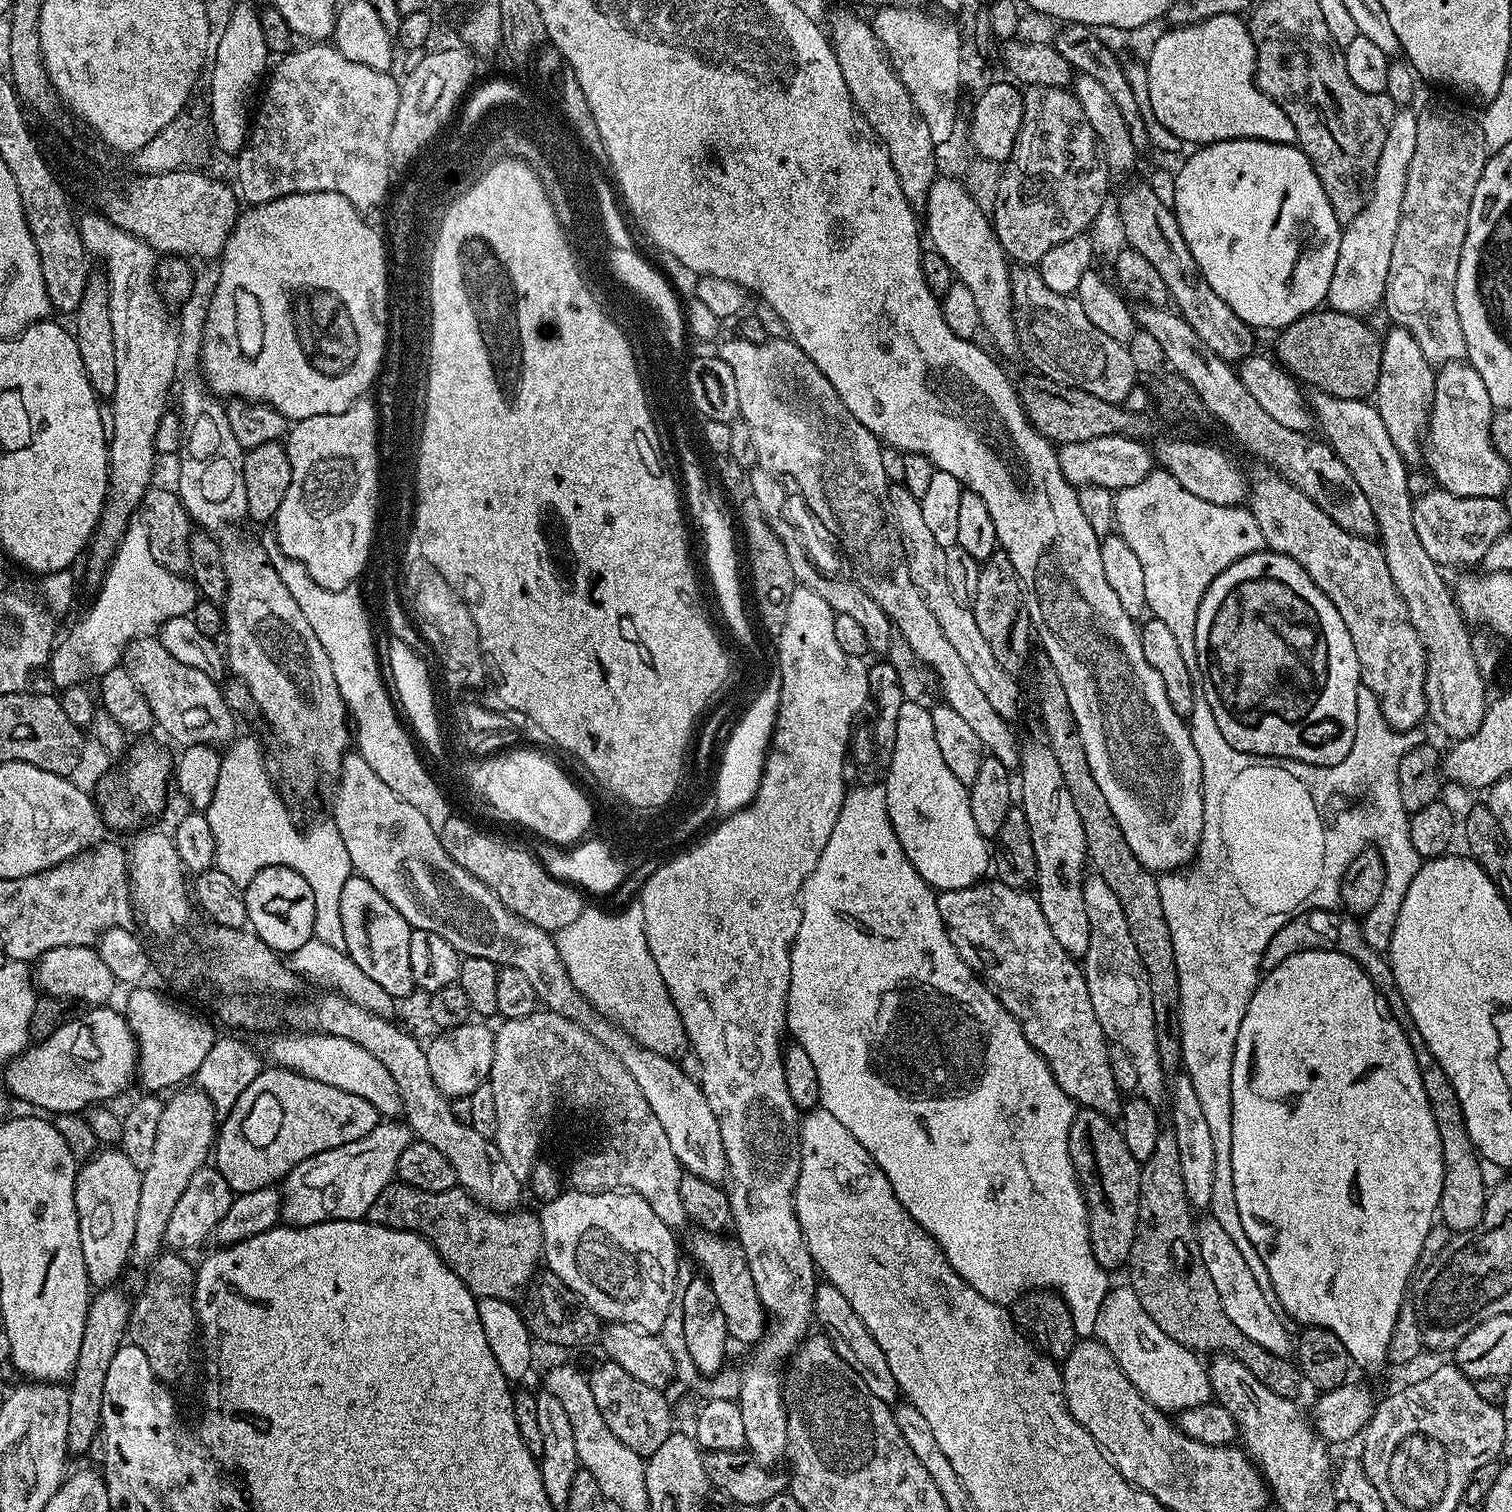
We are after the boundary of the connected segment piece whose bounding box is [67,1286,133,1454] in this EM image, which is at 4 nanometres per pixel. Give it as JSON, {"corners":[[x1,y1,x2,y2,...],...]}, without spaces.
{"corners":[[109,1286,101,1288,91,1297,88,1313,86,1314,86,1326,82,1334,82,1350,78,1354,78,1362,76,1369,70,1378,72,1388,68,1393,68,1451,76,1454,76,1452,84,1452,92,1443,97,1443,100,1436,100,1415,102,1414,102,1394,106,1386,106,1373,110,1371,110,1362,114,1359,114,1354,118,1354,118,1350,125,1347,126,1337,128,1336,128,1322,132,1318,133,1301,128,1300,128,1296,124,1292,119,1292,119,1287]]}

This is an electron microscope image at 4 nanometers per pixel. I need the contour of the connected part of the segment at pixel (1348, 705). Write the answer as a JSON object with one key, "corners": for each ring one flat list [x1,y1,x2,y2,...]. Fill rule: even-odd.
{"corners":[[1261,550,1243,556,1225,572,1218,574,1214,582,1210,582,1202,598,1202,606,1198,606,1196,668,1202,685,1202,699,1210,706,1214,722,1218,722,1218,730,1222,730,1222,738,1226,738,1226,742,1230,742,1230,746,1234,746,1239,752,1270,756,1277,760,1297,760,1318,766,1334,766,1342,762,1346,754,1350,754,1350,746,1354,746,1354,734,1358,730,1358,690,1362,686,1358,654,1354,650,1354,642,1350,642,1350,630,1346,630,1342,614,1338,614,1334,602,1330,602,1326,593,1312,581,1310,574,1294,558,1283,556,1280,552]]}

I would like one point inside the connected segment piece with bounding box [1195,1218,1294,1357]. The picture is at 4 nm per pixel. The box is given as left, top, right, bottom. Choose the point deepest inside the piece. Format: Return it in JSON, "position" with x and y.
{"position":[1246,1304]}

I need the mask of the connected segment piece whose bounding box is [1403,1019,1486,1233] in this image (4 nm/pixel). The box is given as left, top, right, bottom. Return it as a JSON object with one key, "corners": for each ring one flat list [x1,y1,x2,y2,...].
{"corners":[[1405,1019,1403,1025,1404,1031,1408,1033,1408,1040,1412,1043,1412,1049,1420,1067,1426,1098,1430,1102,1430,1110,1434,1114,1434,1122,1438,1126,1438,1138,1442,1138,1444,1181,1442,1182,1438,1216,1453,1233,1465,1232,1474,1226,1478,1226,1478,1222,1484,1216,1486,1189,1482,1178,1482,1166,1480,1165,1482,1157,1476,1151,1474,1142,1466,1130,1462,1106,1450,1078,1446,1076,1446,1070,1442,1070,1442,1066,1438,1066,1434,1054,1430,1054,1430,1046,1424,1044,1422,1034,1416,1032,1414,1022]]}

